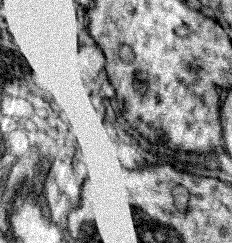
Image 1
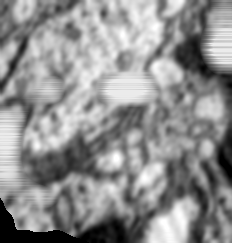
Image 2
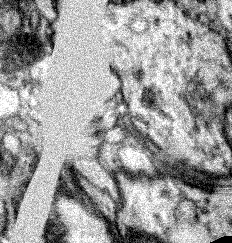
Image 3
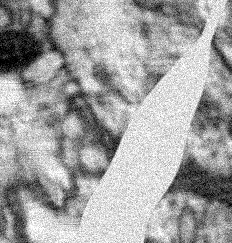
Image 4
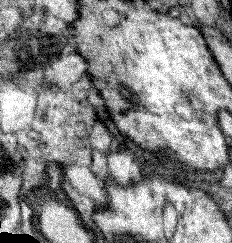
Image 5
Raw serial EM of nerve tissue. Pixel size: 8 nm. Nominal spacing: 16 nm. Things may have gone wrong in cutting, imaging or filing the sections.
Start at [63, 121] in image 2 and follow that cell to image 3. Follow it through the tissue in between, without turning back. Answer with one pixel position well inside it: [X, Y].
[176, 77]

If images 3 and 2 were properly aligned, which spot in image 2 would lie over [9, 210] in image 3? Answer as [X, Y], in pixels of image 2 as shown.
[209, 213]

